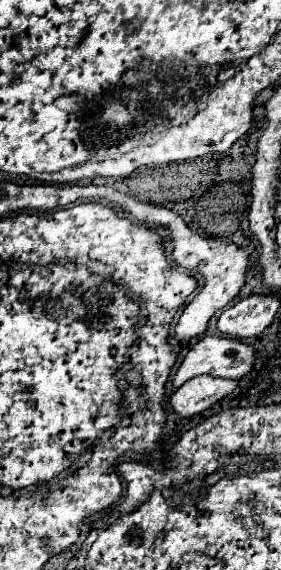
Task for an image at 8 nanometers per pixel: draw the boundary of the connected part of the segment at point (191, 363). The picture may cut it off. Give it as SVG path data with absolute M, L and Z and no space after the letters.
M203 337L183 357L183 363L177 369L171 385L173 385L173 389L177 389L185 381L189 381L197 375L213 375L213 377L223 377L223 379L241 379L245 373L251 371L251 367L253 367L253 347L249 347L247 343L237 341L237 339L227 339L227 337Z

